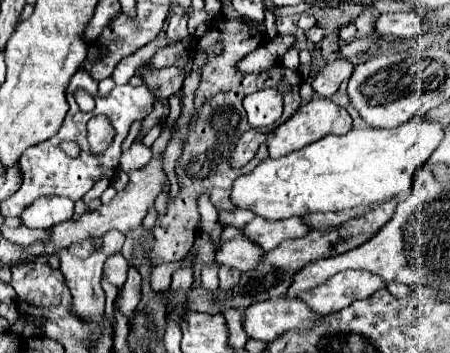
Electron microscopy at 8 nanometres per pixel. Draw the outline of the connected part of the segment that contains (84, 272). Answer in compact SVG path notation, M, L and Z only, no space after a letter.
M109 231L103 237L103 245L99 251L95 251L91 257L87 259L79 259L75 255L71 255L67 249L57 249L55 255L61 259L61 271L67 277L67 287L71 291L73 297L73 315L81 317L83 321L89 319L89 323L101 323L103 315L105 315L105 291L101 287L101 275L103 275L103 263L105 259L119 251L121 245L125 241L125 235L121 231Z

